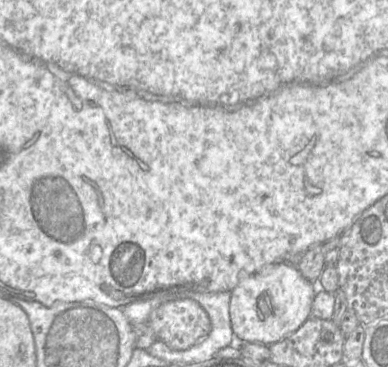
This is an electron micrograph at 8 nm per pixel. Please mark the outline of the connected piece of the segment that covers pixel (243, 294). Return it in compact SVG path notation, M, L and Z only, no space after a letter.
M281 261L239 281L231 291L230 320L238 343L271 345L294 333L311 317L318 281L305 279L296 266Z

